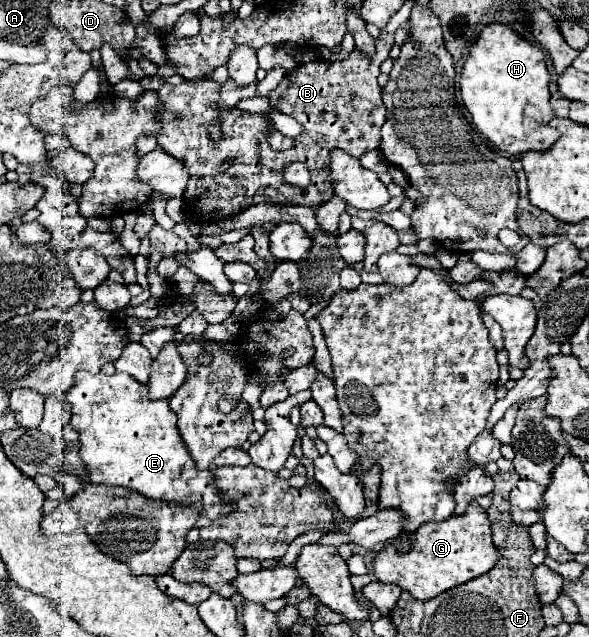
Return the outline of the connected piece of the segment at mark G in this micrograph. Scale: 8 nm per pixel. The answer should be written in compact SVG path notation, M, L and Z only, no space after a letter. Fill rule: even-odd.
M470 501L466 513L462 515L452 515L446 521L432 521L420 525L420 529L408 535L408 543L410 549L406 553L400 553L398 541L394 539L382 551L376 553L372 567L378 581L396 583L420 601L436 597L446 589L452 589L472 577L490 571L500 559L500 553L494 549L492 543L486 511L476 501Z

